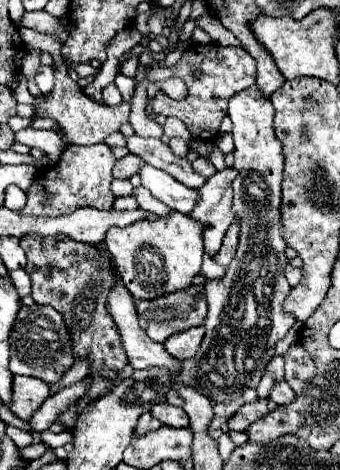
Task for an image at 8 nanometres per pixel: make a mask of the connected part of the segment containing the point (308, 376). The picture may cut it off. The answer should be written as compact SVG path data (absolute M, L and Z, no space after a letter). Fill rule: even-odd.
M295 342L283 358L285 358L285 382L293 388L295 394L303 394L307 390L307 384L311 384L317 374L311 356L299 342Z

